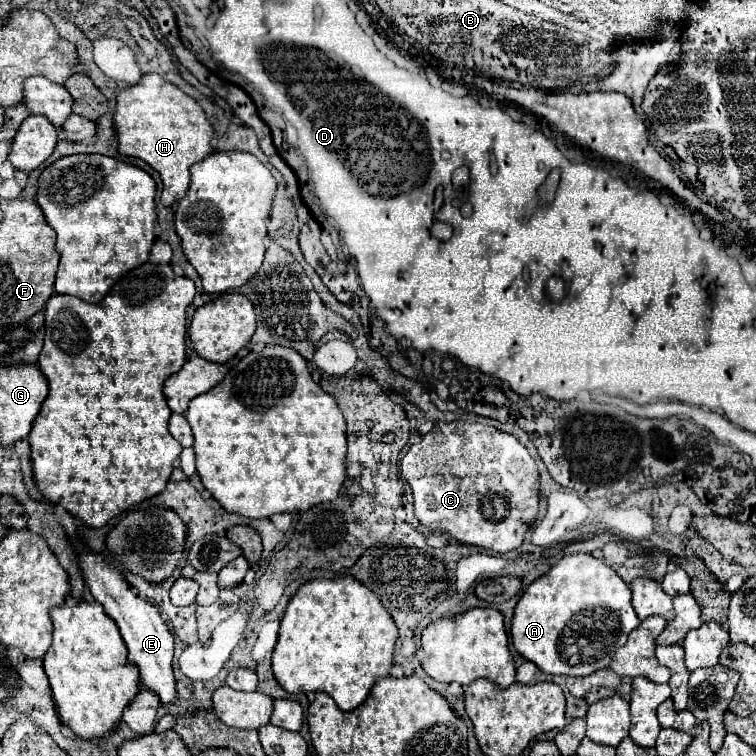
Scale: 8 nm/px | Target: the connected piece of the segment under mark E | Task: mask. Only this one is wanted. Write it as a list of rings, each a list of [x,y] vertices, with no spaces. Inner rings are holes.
[[[83,548],[83,554],[79,554],[77,560],[79,560],[79,566],[83,570],[85,582],[89,584],[93,598],[99,604],[103,604],[105,612],[117,622],[121,636],[129,650],[129,660],[133,664],[137,664],[137,668],[139,668],[141,684],[145,688],[149,688],[153,694],[157,694],[163,704],[173,704],[177,700],[175,674],[173,674],[173,666],[171,666],[175,638],[173,638],[173,632],[169,630],[169,626],[163,622],[159,610],[153,604],[135,596],[133,590],[129,588],[129,584],[125,582],[125,578],[121,576],[121,570],[115,568],[113,564],[107,564],[107,560],[101,554],[95,554],[95,552]]]

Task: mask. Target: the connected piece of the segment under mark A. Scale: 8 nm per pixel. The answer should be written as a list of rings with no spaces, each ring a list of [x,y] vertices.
[[[571,554],[559,560],[547,574],[525,588],[515,606],[511,638],[515,650],[545,674],[589,676],[591,672],[609,666],[615,644],[623,646],[629,632],[633,632],[639,624],[641,620],[631,606],[631,588],[621,580],[621,576],[603,560],[597,560],[591,554]]]

